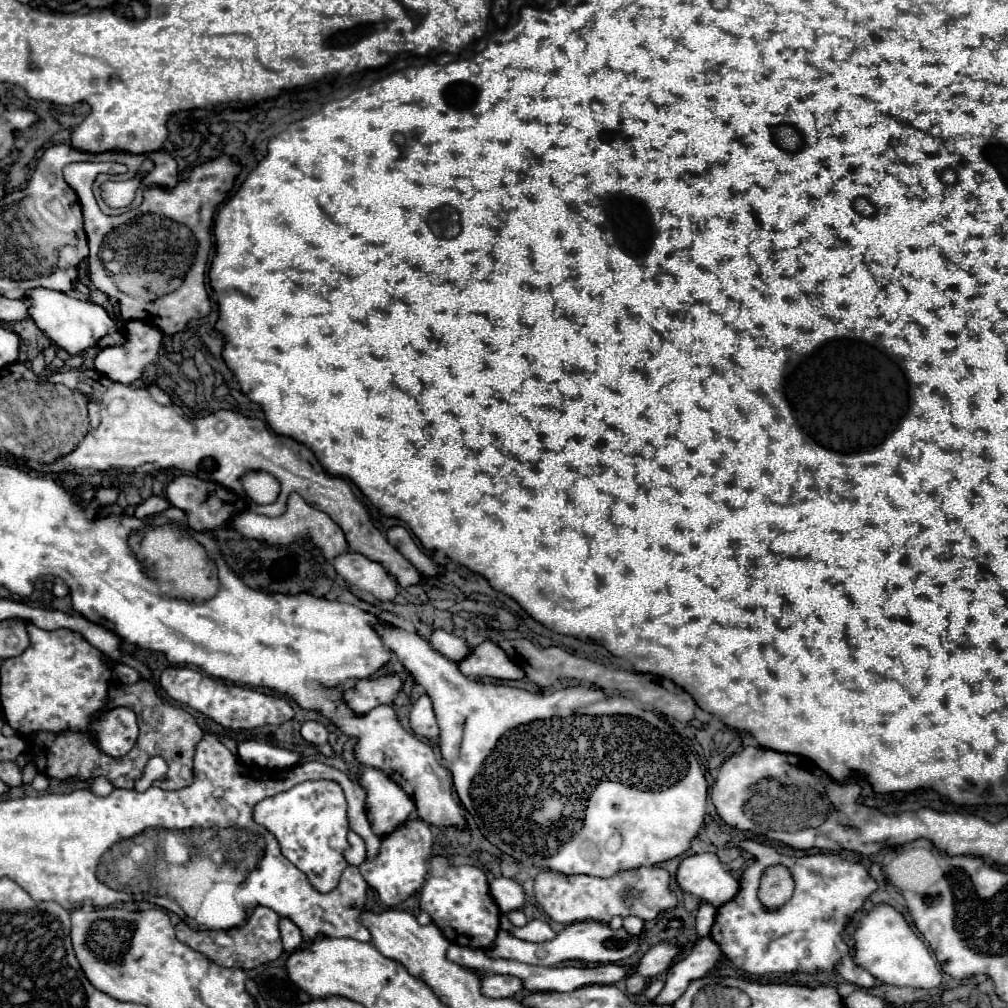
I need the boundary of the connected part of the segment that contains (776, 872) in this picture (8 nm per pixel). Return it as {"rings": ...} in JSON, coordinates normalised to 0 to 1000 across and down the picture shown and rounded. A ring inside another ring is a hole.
{"rings":[[[763,860],[755,872],[753,890],[761,902],[771,902],[787,888],[787,872],[779,860]]]}

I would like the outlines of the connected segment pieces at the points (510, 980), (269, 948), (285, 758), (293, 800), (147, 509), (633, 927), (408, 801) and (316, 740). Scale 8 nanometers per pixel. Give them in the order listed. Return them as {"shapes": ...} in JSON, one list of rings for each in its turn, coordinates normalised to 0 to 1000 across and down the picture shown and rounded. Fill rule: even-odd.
{"shapes":[[[[481,967],[477,971],[477,985],[487,991],[509,989],[515,983],[519,983],[519,977],[513,969],[507,967]]],[[[255,900],[253,906],[249,908],[249,912],[241,918],[241,920],[233,920],[221,926],[213,926],[213,924],[193,924],[188,918],[184,918],[182,914],[174,920],[176,922],[176,932],[184,938],[188,938],[189,941],[203,945],[209,953],[213,953],[215,957],[221,959],[239,959],[239,961],[251,961],[255,957],[273,953],[279,945],[281,945],[281,938],[279,938],[279,930],[277,930],[277,908],[267,902],[267,900]],[[217,932],[227,932],[221,938],[217,938]]],[[[243,735],[237,739],[237,751],[243,757],[253,757],[257,761],[267,761],[267,763],[287,763],[299,755],[297,745],[281,743],[281,741],[271,741],[259,735]]],[[[303,775],[295,781],[261,793],[251,801],[251,813],[263,820],[277,836],[279,846],[299,862],[311,880],[326,886],[334,880],[342,862],[340,842],[344,842],[344,795],[336,777],[330,775]]],[[[148,493],[146,497],[142,497],[140,501],[134,503],[134,513],[136,515],[142,515],[142,513],[148,513],[148,511],[156,511],[160,507],[164,507],[168,503],[166,495],[164,493]]],[[[620,910],[618,912],[618,922],[624,924],[624,928],[636,928],[640,922],[640,916],[632,910]]],[[[362,761],[354,767],[356,779],[362,783],[362,805],[370,826],[376,830],[392,824],[412,803],[410,793],[372,761]]],[[[303,715],[301,721],[299,721],[299,729],[301,729],[303,735],[307,735],[307,737],[311,737],[311,739],[318,739],[318,737],[324,735],[326,725],[324,725],[324,721],[322,721],[320,717],[316,717],[316,715]]]]}

